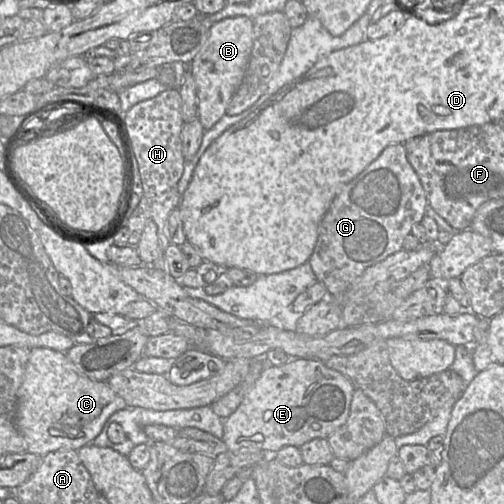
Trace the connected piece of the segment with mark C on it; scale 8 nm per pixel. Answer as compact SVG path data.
M36 347L31 350L22 384L18 390L15 424L26 442L26 452L45 456L57 450L79 450L100 434L105 422L116 411L126 408L125 400L117 395L107 381L94 381L81 374L65 352Z

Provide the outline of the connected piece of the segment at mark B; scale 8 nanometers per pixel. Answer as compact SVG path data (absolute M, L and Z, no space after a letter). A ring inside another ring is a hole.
M247 16L225 18L209 27L208 38L193 61L186 65L197 91L197 117L205 131L225 114L232 96L245 76L253 47L253 19Z

